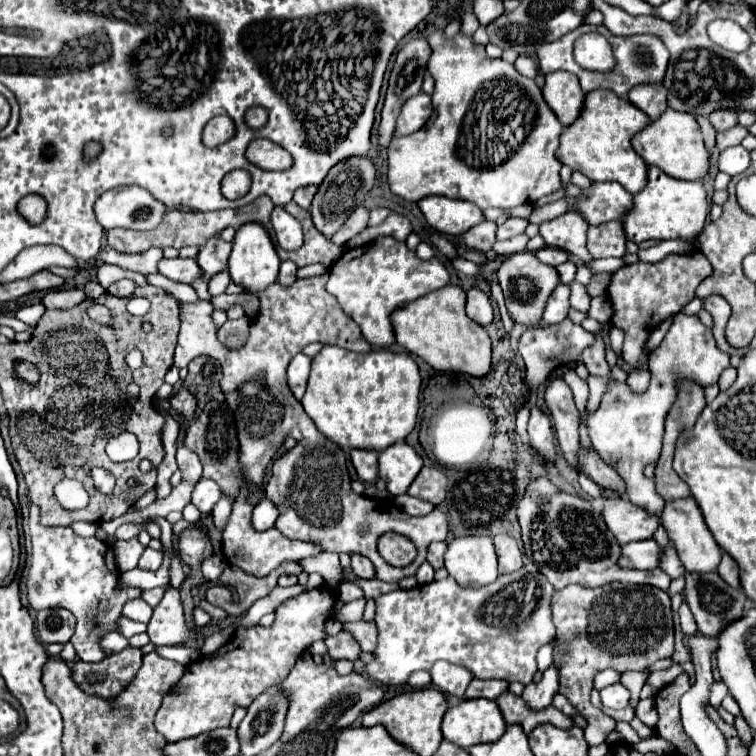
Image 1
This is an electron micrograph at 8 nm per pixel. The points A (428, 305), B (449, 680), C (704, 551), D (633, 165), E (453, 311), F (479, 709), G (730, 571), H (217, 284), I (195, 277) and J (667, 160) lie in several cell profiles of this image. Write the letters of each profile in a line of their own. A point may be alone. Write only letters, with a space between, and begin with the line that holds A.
A E
B
C
D
F
G
H
I
J

